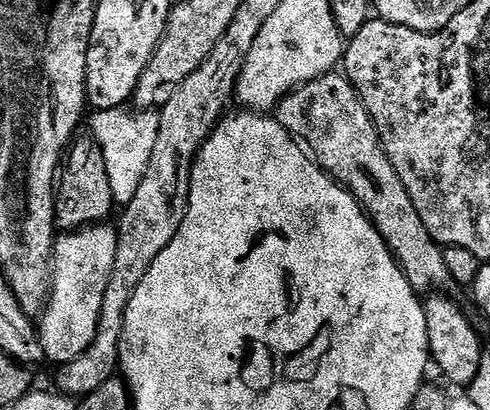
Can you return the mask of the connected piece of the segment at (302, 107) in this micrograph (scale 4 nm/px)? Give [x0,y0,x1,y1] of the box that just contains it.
[274,72,453,296]

